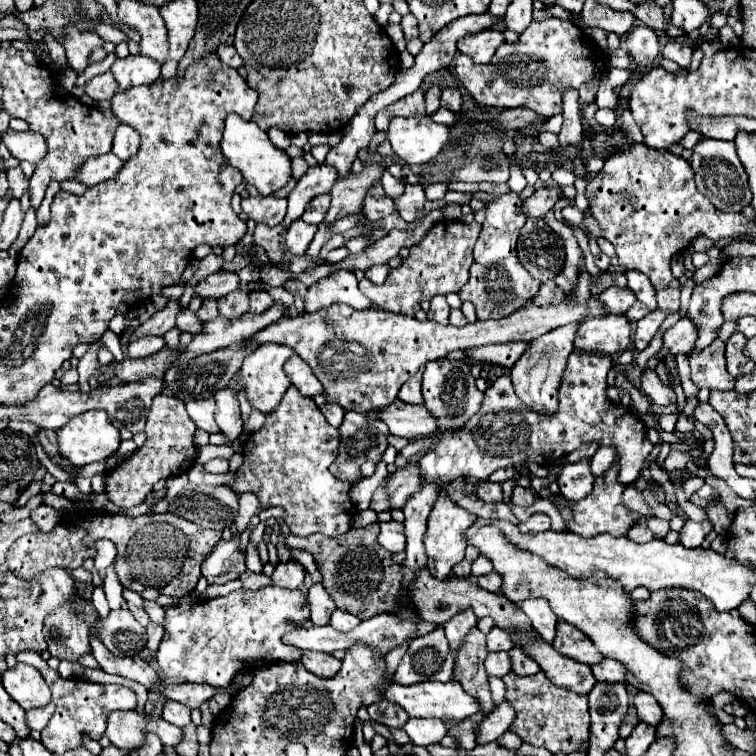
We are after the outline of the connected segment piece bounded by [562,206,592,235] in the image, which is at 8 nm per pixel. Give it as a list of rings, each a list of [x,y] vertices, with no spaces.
[[[567,206],[562,210],[563,217],[569,222],[578,225],[584,232],[592,233],[583,225],[582,221],[584,219],[584,212],[581,212],[575,206]]]

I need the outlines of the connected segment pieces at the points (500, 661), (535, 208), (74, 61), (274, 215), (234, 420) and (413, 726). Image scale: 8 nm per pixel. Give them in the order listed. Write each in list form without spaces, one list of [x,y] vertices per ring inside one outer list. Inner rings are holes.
[[[497,651],[497,653],[489,653],[485,659],[485,669],[489,675],[493,677],[503,677],[511,671],[511,659],[505,651]]]
[[[547,187],[547,189],[537,189],[529,199],[523,201],[523,209],[521,213],[525,213],[525,217],[543,217],[557,201],[559,201],[561,191],[555,187]]]
[[[69,23],[63,29],[63,47],[67,51],[67,61],[69,67],[77,73],[83,73],[87,63],[89,63],[89,53],[95,47],[103,45],[103,39],[95,31],[81,31],[77,25]]]
[[[245,197],[241,201],[243,213],[255,223],[265,223],[275,227],[283,221],[287,211],[287,199],[281,197]]]
[[[221,389],[215,393],[215,401],[215,421],[220,432],[233,442],[243,431],[243,421],[235,393],[231,389]]]
[[[409,719],[403,729],[411,737],[413,745],[439,743],[447,735],[445,723],[437,719]]]

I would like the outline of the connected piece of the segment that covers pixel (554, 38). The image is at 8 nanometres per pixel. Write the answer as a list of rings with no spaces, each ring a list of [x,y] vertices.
[[[545,17],[543,21],[531,21],[531,25],[521,33],[521,43],[501,45],[491,65],[475,65],[467,55],[457,55],[455,59],[455,73],[459,81],[469,91],[469,95],[475,99],[475,103],[479,103],[481,107],[495,107],[495,109],[527,107],[527,109],[537,111],[543,117],[551,117],[563,111],[563,91],[565,89],[575,89],[579,93],[579,101],[581,101],[579,113],[583,115],[583,107],[595,101],[605,69],[607,65],[605,65],[603,51],[585,35],[585,31],[581,31],[571,21],[563,21],[557,17]]]

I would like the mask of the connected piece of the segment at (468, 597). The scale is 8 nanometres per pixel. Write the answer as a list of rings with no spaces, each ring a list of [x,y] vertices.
[[[421,569],[417,573],[417,579],[415,583],[411,585],[411,599],[413,599],[413,605],[417,607],[417,613],[423,621],[433,621],[433,623],[447,623],[455,613],[459,611],[465,611],[467,607],[471,607],[475,611],[475,615],[481,619],[481,617],[493,617],[497,621],[497,627],[501,629],[509,629],[509,627],[515,627],[515,629],[525,629],[529,631],[531,629],[531,623],[527,619],[527,615],[521,611],[521,607],[517,603],[511,603],[507,597],[503,595],[495,595],[495,593],[489,593],[489,591],[483,591],[475,581],[467,581],[467,579],[445,579],[445,581],[439,581],[435,579],[427,569]]]

